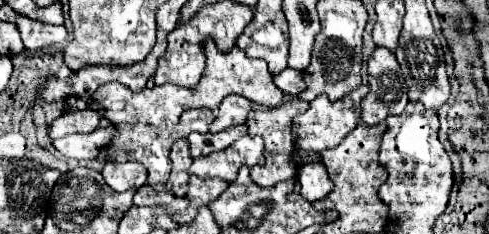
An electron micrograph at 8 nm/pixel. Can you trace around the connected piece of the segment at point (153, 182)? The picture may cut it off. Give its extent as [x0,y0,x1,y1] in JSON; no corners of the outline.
[53,108,213,190]

